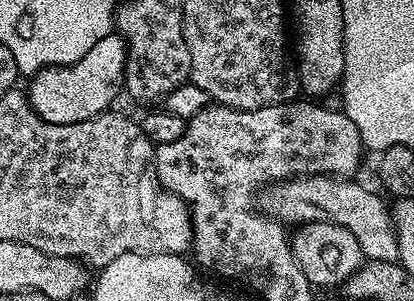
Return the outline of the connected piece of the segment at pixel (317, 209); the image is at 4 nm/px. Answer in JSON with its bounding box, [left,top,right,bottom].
[259,176,398,262]

